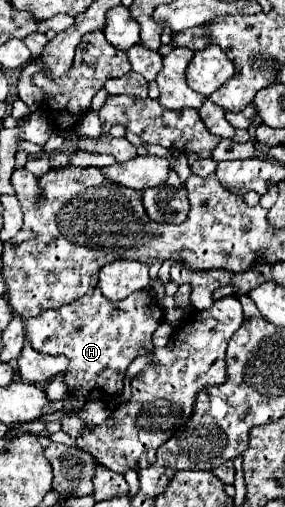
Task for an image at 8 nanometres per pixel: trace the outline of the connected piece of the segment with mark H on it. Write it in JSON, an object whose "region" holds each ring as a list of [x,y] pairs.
{"region":[[[92,289],[86,295],[82,295],[78,301],[64,305],[60,309],[48,309],[42,311],[38,317],[32,317],[26,321],[26,339],[30,345],[48,355],[66,355],[70,359],[68,371],[64,373],[64,379],[68,383],[68,397],[64,399],[64,409],[78,409],[76,399],[80,403],[86,403],[88,399],[98,399],[102,393],[116,395],[122,391],[122,379],[126,375],[128,365],[138,357],[152,349],[152,333],[158,329],[162,321],[162,309],[158,301],[148,291],[136,291],[128,295],[122,301],[110,301],[100,293],[100,289]]]}

